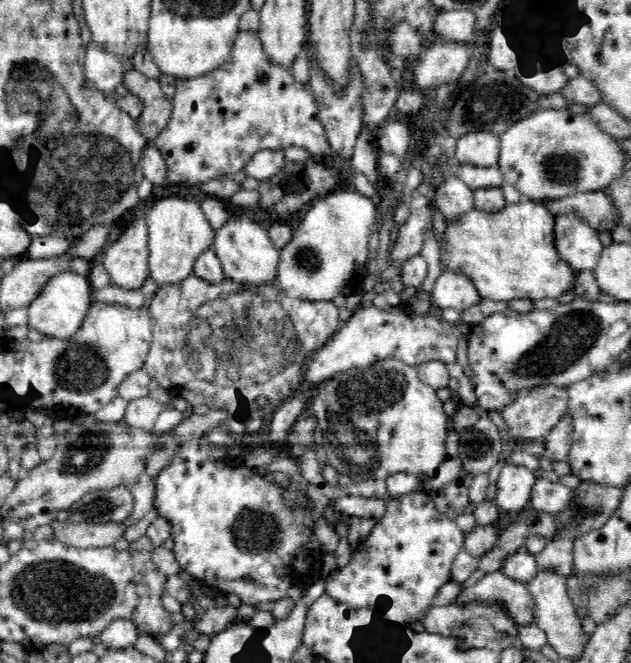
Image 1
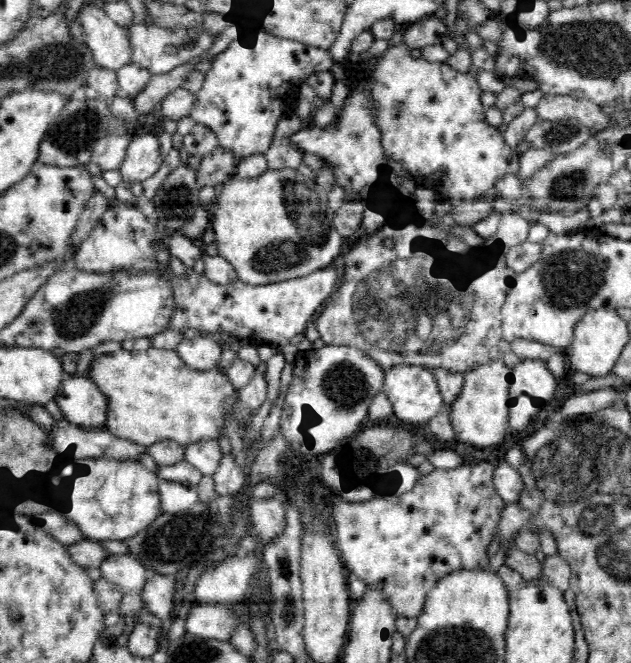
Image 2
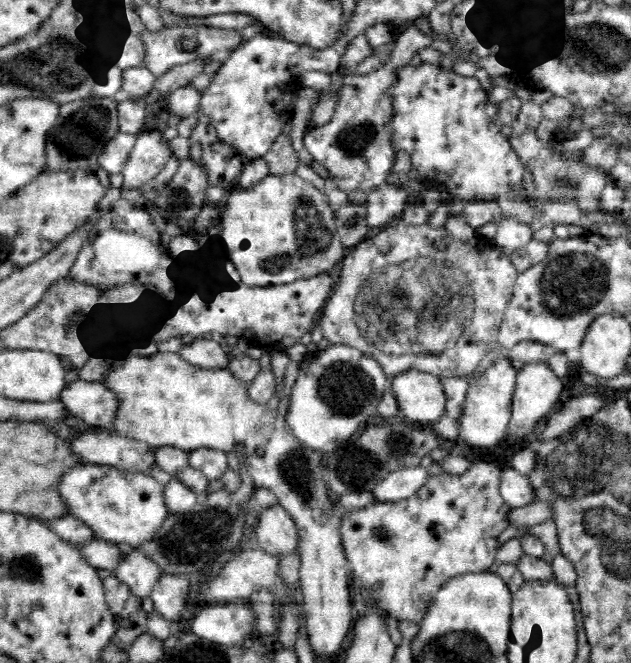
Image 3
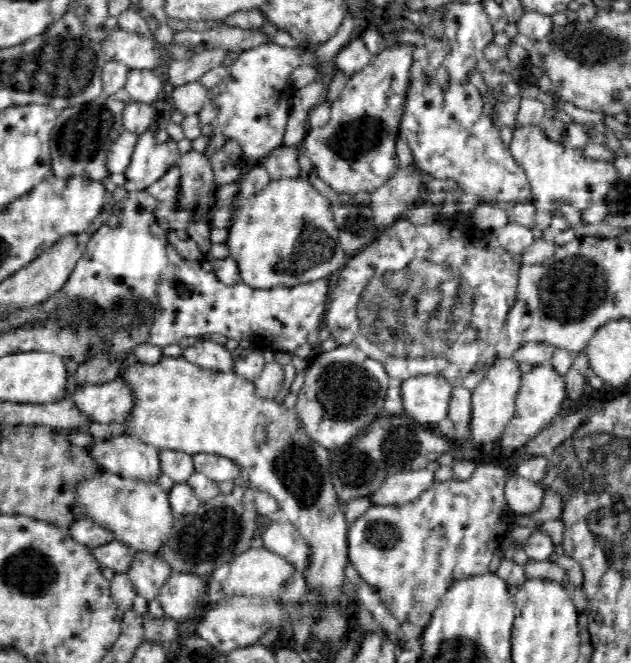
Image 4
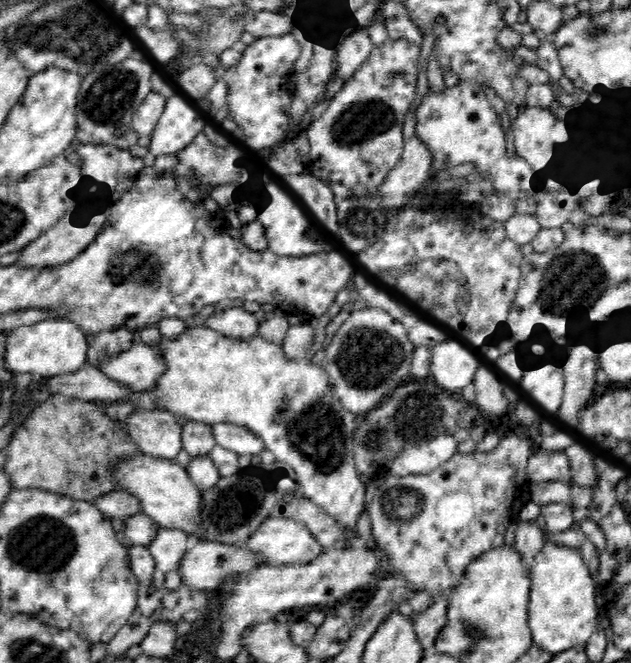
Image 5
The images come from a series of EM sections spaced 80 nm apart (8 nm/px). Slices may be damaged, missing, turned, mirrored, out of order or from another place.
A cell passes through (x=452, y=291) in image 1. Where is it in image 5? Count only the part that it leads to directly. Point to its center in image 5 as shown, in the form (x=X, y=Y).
(x=235, y=323)

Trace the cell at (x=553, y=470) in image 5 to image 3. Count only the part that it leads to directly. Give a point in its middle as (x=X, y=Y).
(x=517, y=490)

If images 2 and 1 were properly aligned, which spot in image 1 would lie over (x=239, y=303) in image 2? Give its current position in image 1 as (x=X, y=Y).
(x=412, y=341)

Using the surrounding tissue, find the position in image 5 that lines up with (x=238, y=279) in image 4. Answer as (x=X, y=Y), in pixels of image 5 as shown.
(x=260, y=242)

